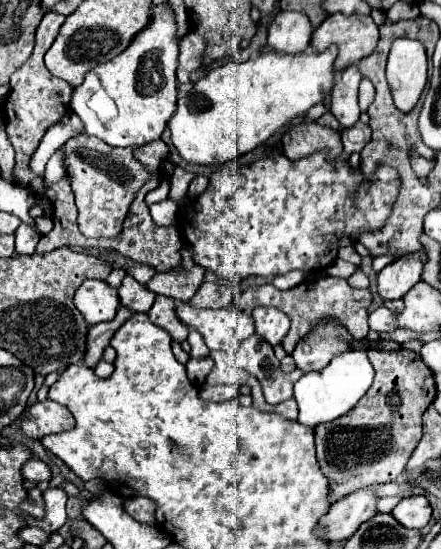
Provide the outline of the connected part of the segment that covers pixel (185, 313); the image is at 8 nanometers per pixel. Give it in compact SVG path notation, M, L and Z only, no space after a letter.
M188 302L176 304L176 316L188 328L202 334L206 346L212 352L226 352L230 356L230 366L236 366L238 342L254 334L254 320L236 308L222 310L198 310Z

